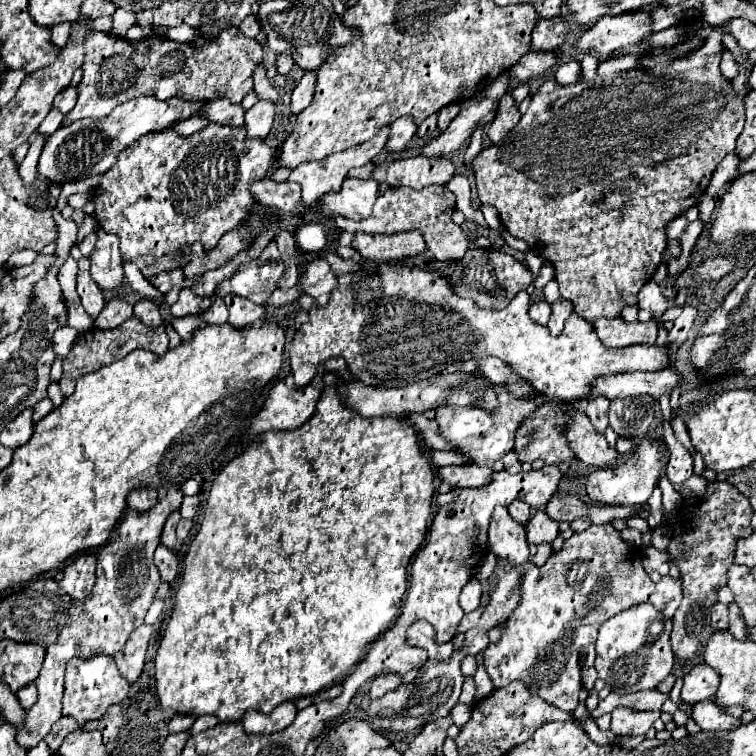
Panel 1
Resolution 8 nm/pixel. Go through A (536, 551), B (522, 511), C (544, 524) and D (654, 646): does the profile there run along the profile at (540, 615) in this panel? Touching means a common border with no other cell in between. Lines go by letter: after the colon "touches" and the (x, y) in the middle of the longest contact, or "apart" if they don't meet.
A: touches (532, 561)
B: touches (513, 518)
C: touches (525, 535)
D: touches (631, 606)

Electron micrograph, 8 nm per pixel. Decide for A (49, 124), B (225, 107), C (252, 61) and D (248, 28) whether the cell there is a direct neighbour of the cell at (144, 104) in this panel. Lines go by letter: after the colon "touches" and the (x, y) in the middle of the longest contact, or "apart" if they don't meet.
A: touches (54, 131)
B: touches (202, 107)
C: touches (130, 99)
D: apart

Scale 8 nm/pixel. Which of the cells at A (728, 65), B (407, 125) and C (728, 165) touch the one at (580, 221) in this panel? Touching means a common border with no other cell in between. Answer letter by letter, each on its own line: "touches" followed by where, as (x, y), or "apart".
A: touches (720, 67)
B: apart
C: touches (714, 169)

